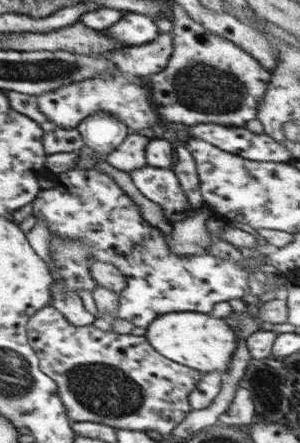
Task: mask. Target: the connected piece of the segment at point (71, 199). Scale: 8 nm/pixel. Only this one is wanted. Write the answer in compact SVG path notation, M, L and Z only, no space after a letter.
M75 166L64 173L57 174L57 179L55 179L55 181L56 186L53 189L41 190L38 196L34 199L32 215L35 217L41 217L41 219L47 223L47 230L50 232L52 239L78 240L81 244L89 247L91 255L93 255L97 261L113 263L113 265L124 275L125 279L127 279L127 286L125 286L123 292L119 295L119 304L117 304L117 315L119 315L119 318L135 324L135 327L146 328L159 315L181 311L194 311L209 314L211 313L211 310L213 310L215 303L227 302L229 299L240 299L243 295L251 293L252 290L251 287L249 287L249 274L253 274L253 270L255 270L257 266L261 266L261 264L263 264L261 260L246 257L243 261L225 261L225 259L215 257L209 253L197 253L191 256L179 256L179 254L171 253L166 235L161 232L158 227L155 227L153 224L147 222L147 220L143 218L143 214L141 214L141 208L139 208L139 205L135 204L131 197L125 194L125 191L123 191L115 180L109 177L107 173L102 173L100 169L93 168L83 171L83 169L79 169L79 167Z

